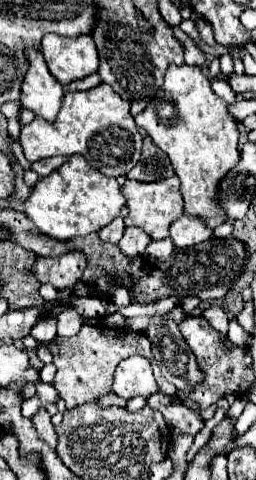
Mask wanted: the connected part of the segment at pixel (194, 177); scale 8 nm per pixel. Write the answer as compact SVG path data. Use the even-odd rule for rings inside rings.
M170 65L162 91L148 103L146 111L136 117L136 125L170 157L174 173L182 181L184 213L188 217L200 217L210 229L224 223L226 213L218 201L218 185L240 161L238 125L228 113L226 103L212 91L210 79L198 67Z

